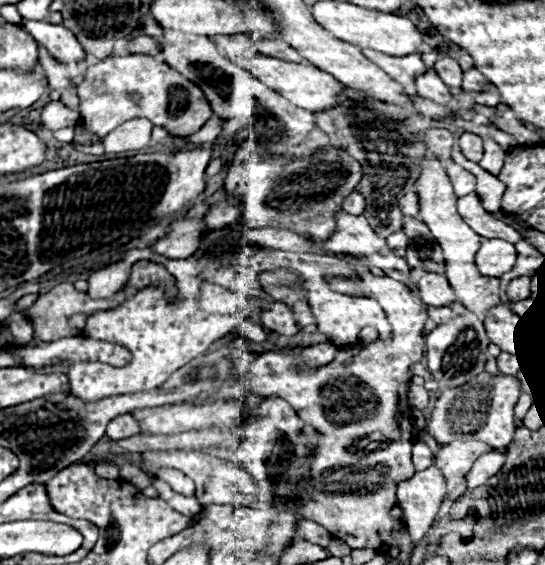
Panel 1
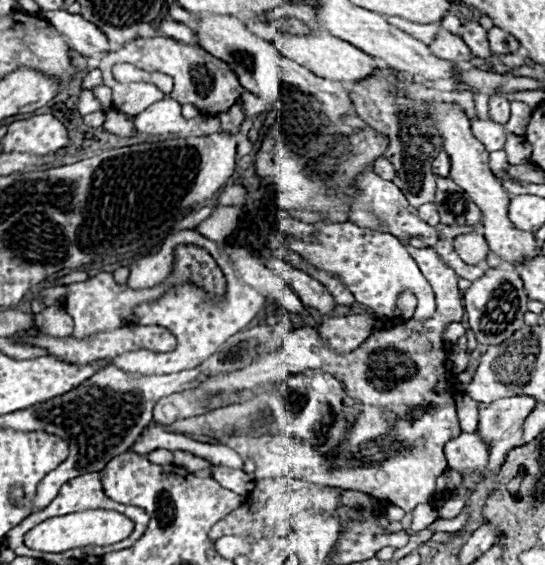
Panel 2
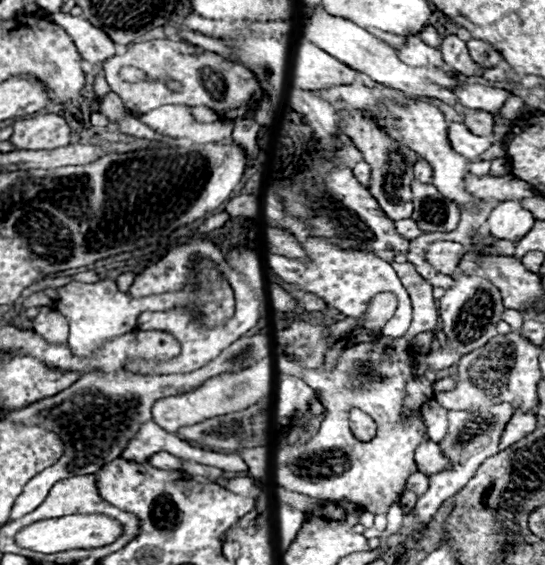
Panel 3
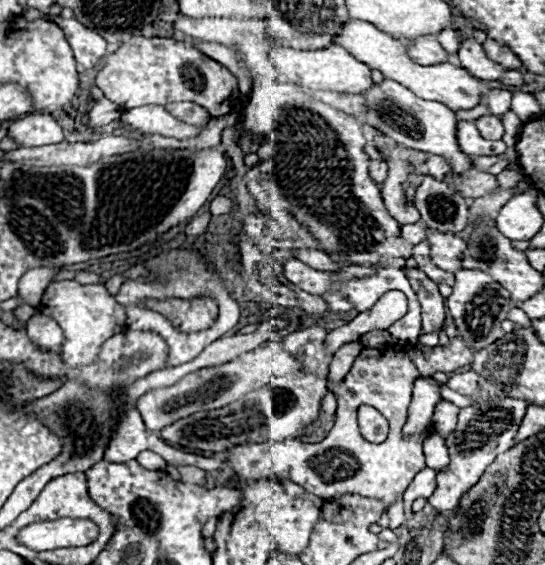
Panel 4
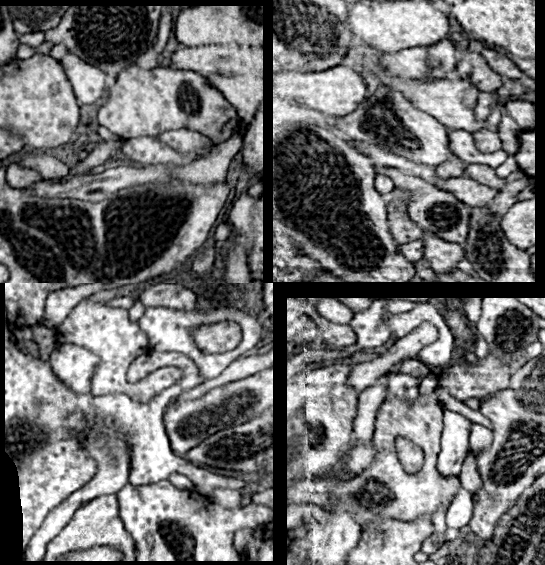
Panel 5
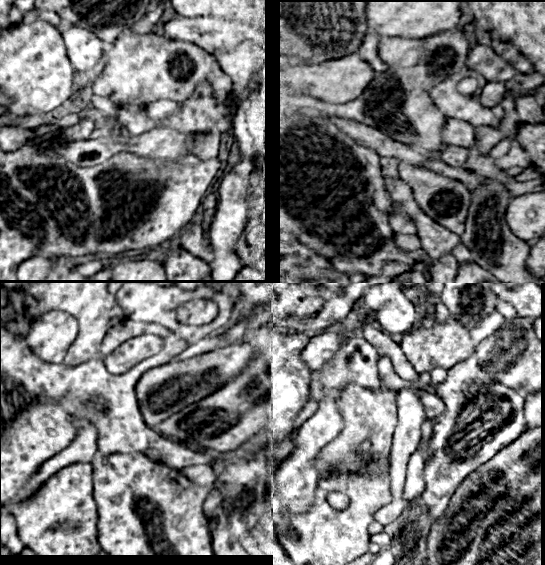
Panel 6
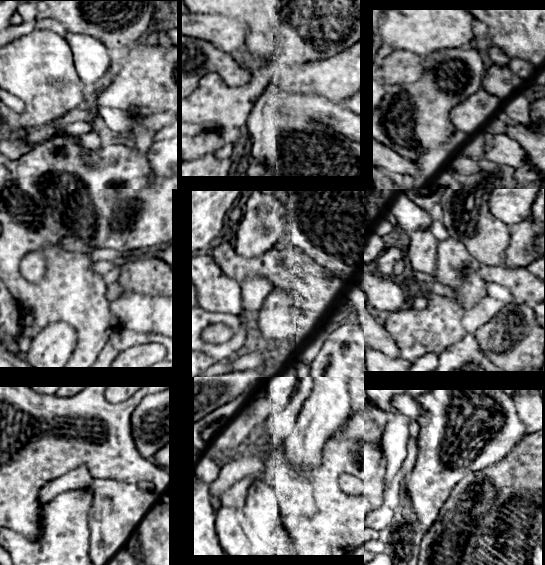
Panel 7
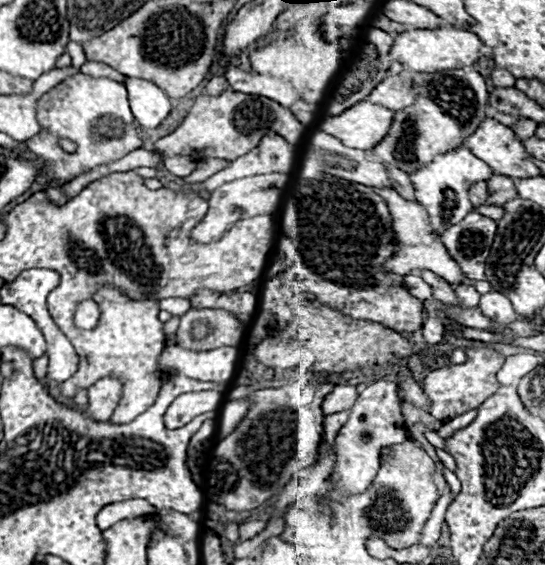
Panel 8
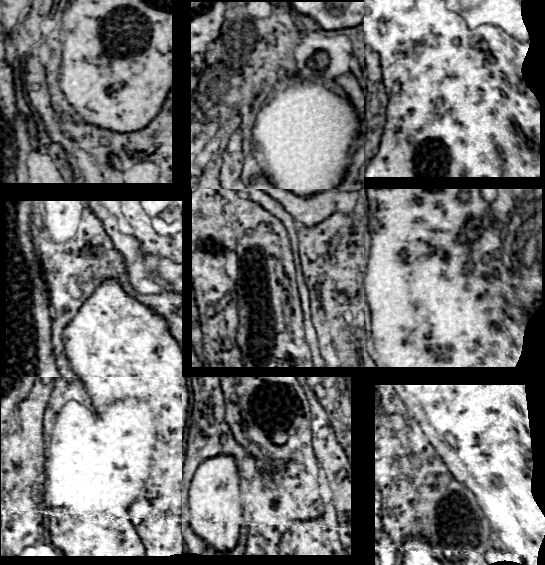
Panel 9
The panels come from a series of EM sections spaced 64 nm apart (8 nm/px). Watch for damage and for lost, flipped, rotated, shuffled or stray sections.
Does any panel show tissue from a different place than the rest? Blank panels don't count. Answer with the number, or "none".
9

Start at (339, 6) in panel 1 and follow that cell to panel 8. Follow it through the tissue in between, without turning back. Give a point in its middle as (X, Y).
(449, 49)

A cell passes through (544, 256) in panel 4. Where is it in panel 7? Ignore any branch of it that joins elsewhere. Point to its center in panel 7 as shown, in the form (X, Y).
(520, 253)

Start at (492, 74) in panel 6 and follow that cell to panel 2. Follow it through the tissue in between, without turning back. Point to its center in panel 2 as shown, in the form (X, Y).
(476, 38)

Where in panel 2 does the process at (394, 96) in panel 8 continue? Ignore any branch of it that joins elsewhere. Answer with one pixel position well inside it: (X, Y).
(447, 46)

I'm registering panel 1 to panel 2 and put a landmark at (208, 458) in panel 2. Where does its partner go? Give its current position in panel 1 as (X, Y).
(158, 478)

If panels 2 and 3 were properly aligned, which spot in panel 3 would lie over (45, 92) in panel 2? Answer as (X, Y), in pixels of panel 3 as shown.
(47, 92)

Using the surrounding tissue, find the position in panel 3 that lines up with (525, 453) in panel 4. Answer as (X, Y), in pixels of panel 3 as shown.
(515, 452)

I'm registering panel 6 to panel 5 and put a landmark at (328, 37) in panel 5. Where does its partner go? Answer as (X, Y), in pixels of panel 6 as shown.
(339, 22)

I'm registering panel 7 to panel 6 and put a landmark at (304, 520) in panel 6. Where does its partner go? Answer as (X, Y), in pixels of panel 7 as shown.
(313, 503)

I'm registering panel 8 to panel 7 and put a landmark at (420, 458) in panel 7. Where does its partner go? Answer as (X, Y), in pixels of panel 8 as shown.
(464, 495)

